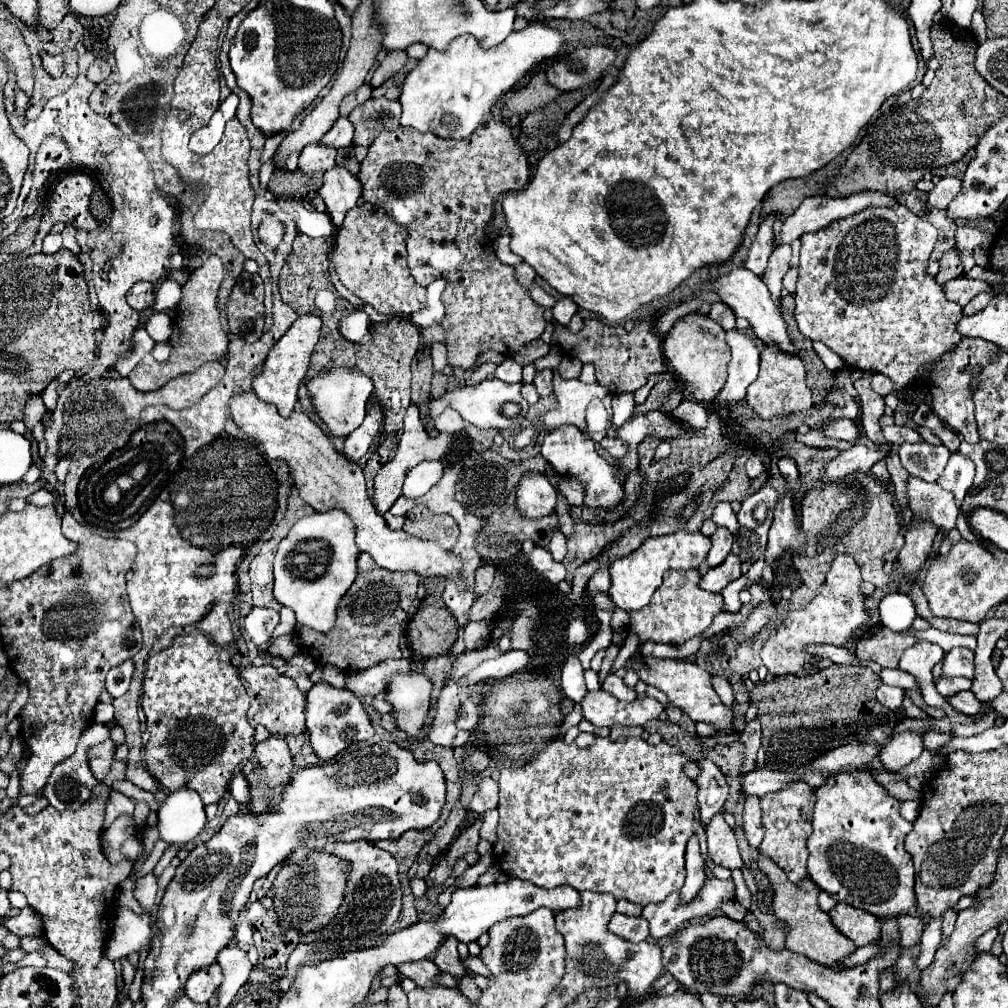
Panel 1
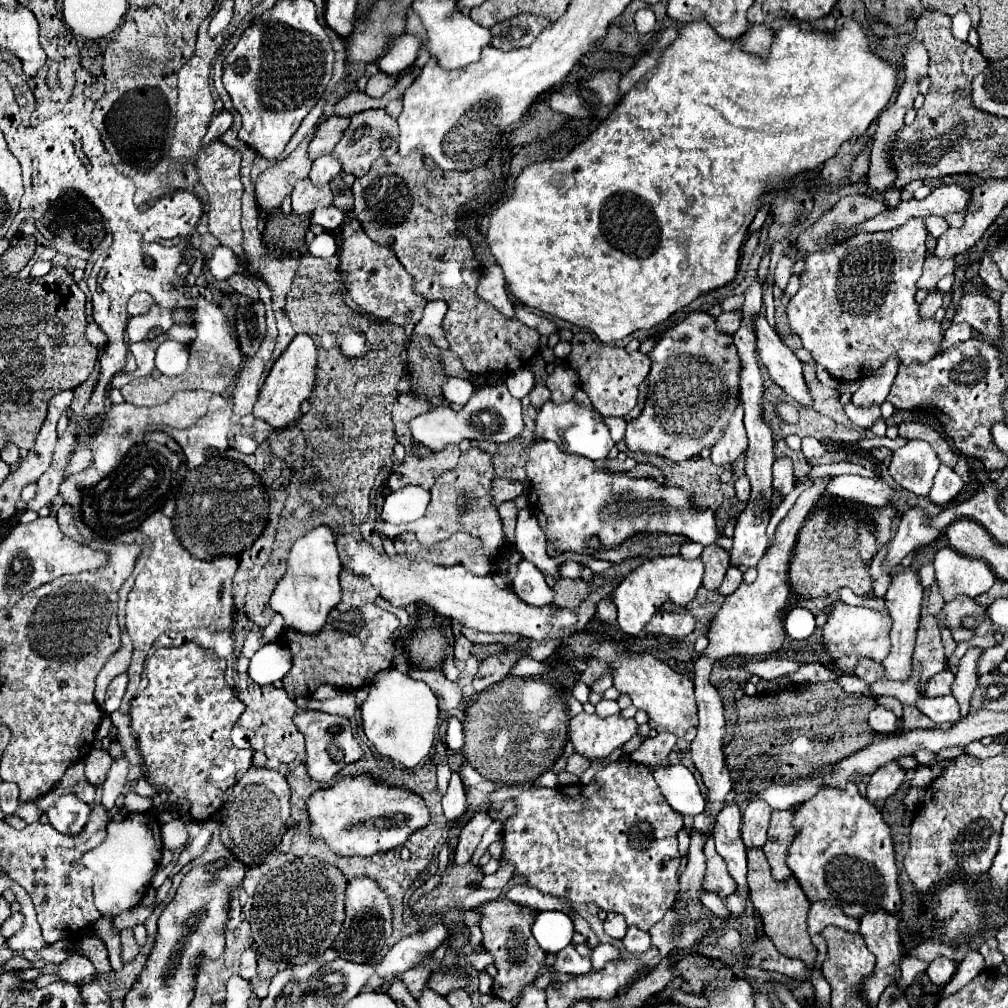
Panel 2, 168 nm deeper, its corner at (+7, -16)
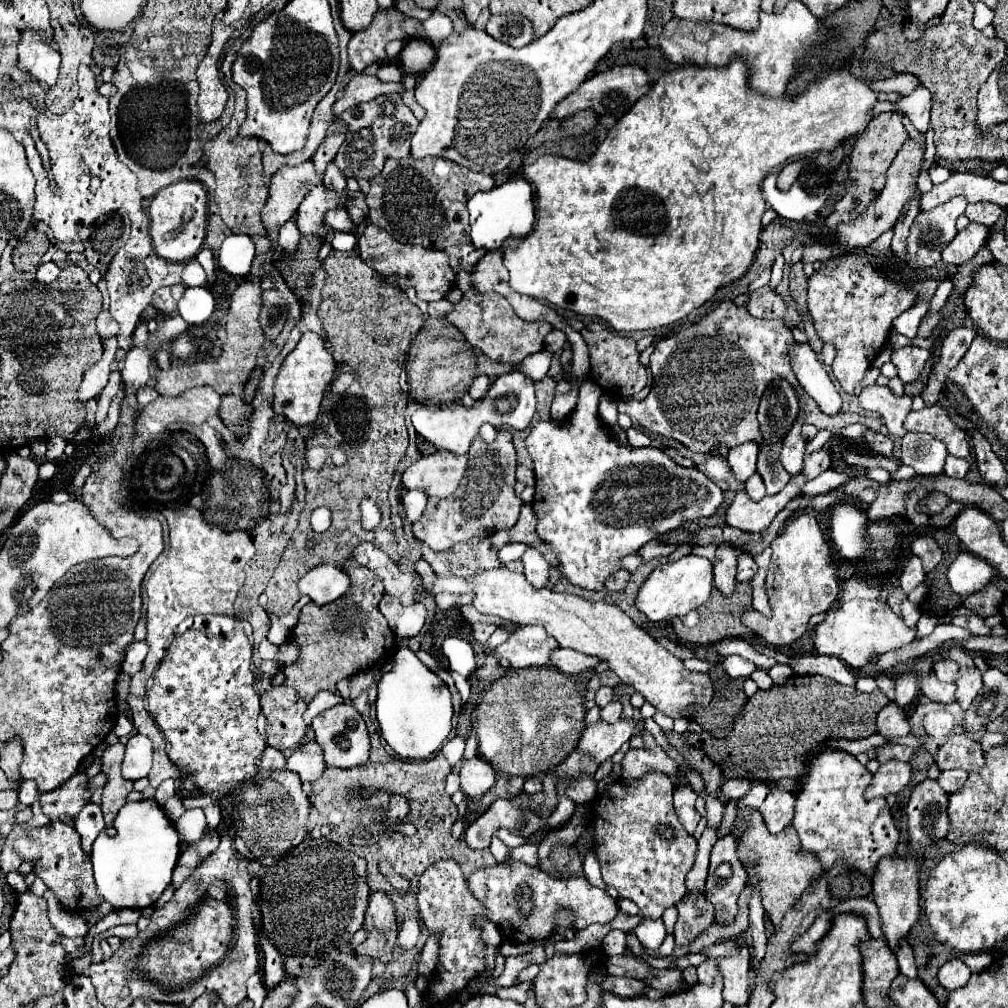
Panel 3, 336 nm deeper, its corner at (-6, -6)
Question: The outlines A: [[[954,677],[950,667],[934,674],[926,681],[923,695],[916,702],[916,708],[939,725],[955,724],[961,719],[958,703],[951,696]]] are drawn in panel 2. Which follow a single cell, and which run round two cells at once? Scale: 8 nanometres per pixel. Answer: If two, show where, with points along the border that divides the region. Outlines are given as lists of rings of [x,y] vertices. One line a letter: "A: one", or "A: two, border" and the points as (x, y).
A: two, border (923, 695), (930, 697), (950, 695)

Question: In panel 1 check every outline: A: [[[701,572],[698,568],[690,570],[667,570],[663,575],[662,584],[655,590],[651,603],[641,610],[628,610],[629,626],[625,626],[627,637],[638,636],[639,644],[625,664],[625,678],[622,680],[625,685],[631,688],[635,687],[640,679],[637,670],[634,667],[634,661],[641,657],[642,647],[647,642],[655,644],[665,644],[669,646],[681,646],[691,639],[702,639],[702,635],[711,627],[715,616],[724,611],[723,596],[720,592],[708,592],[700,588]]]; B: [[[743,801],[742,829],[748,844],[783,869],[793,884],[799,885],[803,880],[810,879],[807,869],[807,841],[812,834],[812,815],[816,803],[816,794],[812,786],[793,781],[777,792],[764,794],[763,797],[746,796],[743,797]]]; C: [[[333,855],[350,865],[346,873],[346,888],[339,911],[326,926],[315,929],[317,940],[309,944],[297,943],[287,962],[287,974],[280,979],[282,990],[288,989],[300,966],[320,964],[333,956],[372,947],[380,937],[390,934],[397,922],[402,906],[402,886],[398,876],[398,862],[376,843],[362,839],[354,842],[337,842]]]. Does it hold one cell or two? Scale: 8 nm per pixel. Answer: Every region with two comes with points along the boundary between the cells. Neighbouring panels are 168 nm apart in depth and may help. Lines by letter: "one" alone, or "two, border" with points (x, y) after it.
A: one
B: two, border (760, 797), (759, 806), (763, 836), (757, 846), (758, 848)
C: one

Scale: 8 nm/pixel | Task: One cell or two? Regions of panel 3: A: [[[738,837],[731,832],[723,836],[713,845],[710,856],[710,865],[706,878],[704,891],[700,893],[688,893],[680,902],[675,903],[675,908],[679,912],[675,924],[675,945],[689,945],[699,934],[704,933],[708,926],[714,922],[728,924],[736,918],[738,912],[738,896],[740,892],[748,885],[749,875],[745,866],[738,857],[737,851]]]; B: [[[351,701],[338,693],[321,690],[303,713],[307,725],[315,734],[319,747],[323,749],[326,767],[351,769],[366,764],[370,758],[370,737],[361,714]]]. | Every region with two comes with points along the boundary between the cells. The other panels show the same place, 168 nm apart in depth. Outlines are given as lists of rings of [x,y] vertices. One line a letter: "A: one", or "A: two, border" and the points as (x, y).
A: two, border (704, 891), (712, 903), (714, 921)
B: two, border (347, 700), (324, 709), (310, 721), (309, 725)

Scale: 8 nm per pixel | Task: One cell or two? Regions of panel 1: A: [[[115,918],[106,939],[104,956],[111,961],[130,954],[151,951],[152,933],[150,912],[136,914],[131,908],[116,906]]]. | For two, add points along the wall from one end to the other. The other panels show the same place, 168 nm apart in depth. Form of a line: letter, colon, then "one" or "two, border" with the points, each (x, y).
A: one

